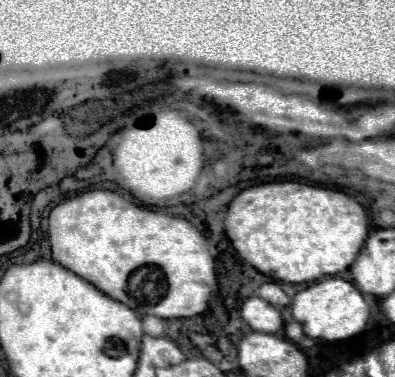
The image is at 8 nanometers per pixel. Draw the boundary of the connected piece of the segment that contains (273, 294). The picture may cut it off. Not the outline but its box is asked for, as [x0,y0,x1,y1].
[257,282,291,306]

